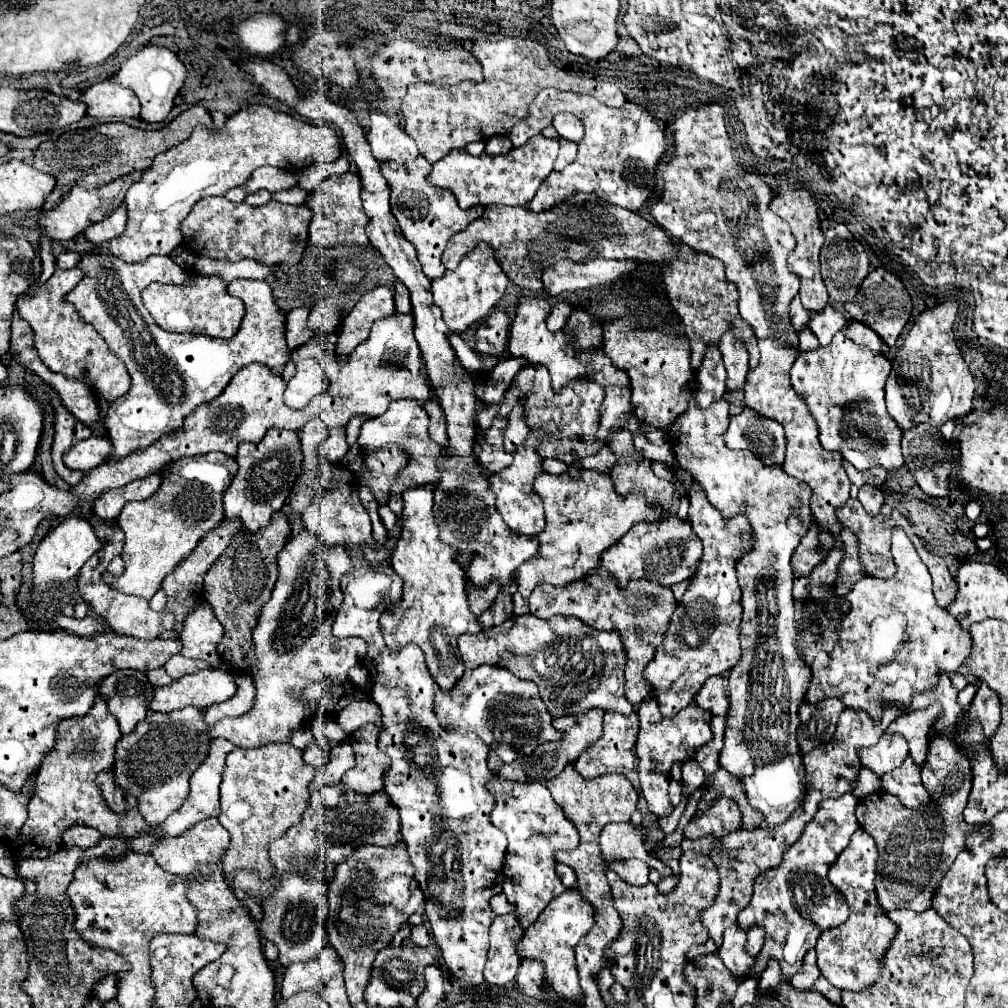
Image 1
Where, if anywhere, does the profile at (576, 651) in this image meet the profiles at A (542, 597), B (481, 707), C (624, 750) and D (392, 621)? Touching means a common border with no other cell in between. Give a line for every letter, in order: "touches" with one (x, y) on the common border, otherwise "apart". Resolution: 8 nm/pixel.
A: touches (596, 629)
B: touches (537, 688)
C: touches (620, 712)
D: touches (457, 646)

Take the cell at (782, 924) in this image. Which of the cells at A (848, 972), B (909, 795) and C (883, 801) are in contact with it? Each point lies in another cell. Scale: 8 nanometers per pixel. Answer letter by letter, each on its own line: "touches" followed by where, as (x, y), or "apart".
A: touches (837, 891)
B: apart
C: touches (855, 814)

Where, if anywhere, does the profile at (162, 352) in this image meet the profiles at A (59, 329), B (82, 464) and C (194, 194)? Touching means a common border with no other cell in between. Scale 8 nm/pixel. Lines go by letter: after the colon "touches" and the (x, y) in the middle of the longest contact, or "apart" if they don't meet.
A: touches (99, 335)
B: touches (112, 444)
C: touches (136, 262)

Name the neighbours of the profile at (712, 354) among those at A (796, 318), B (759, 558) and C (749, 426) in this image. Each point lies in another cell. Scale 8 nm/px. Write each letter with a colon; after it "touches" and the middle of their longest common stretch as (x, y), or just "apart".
A: apart
B: touches (698, 389)
C: apart

